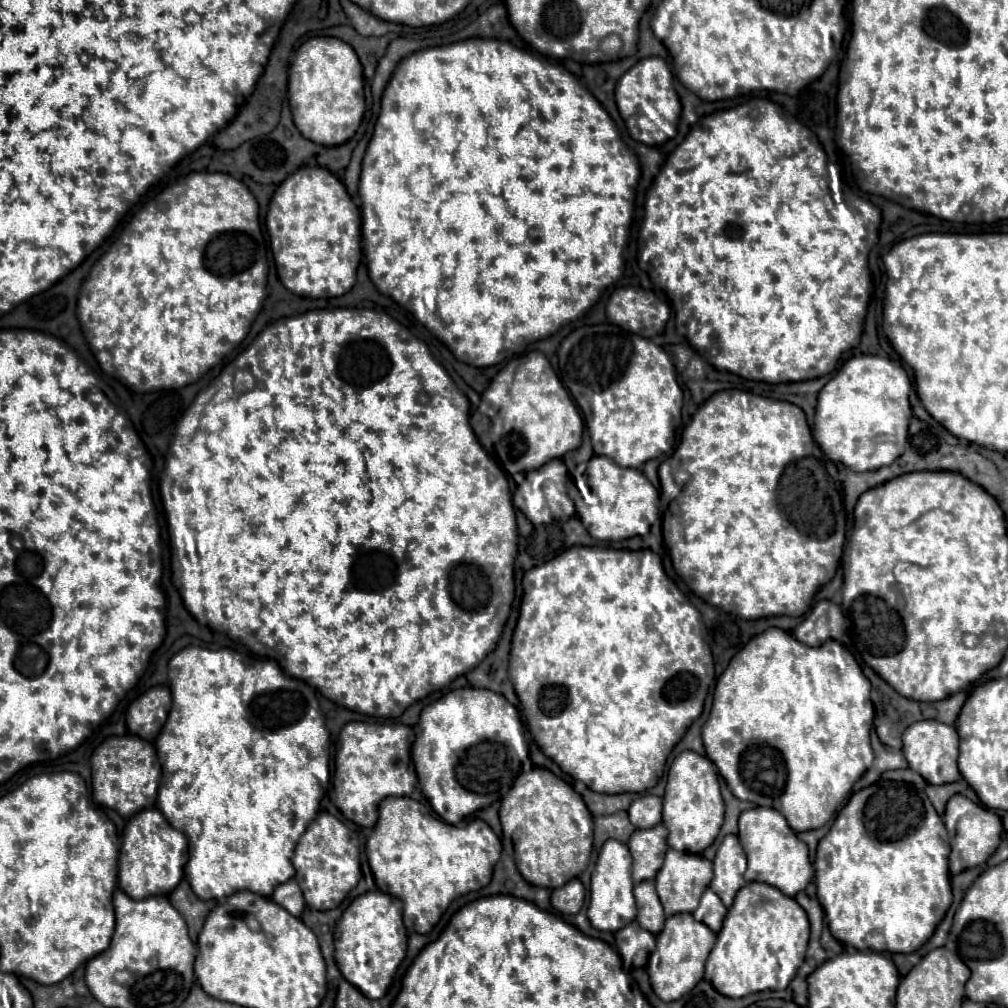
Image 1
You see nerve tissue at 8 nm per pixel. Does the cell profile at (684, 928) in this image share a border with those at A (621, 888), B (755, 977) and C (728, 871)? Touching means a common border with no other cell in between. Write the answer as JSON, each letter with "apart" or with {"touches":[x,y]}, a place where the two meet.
{"A":"apart","B":{"touches":[707,956]},"C":"apart"}

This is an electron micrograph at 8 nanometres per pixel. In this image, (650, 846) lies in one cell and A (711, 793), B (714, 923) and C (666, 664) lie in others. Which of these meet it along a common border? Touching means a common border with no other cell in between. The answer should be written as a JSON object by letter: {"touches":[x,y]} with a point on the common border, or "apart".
{"A":{"touches":[667,833]},"B":"apart","C":"apart"}

